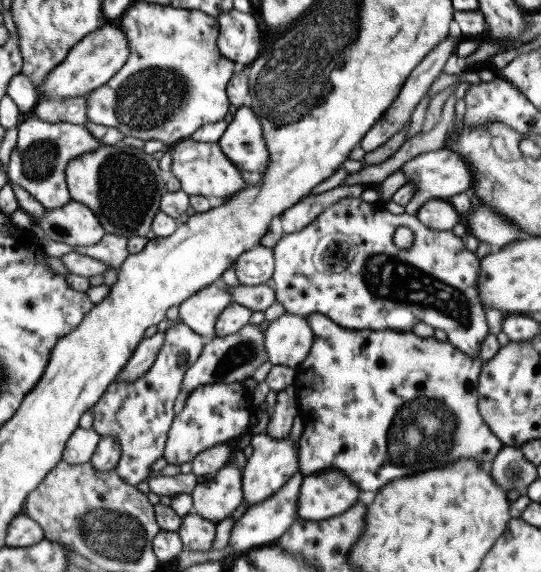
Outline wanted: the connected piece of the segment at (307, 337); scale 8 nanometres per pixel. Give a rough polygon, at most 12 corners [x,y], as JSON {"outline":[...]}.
{"outline":[[283,313],[262,332],[267,361],[294,368],[313,341],[303,316]]}

